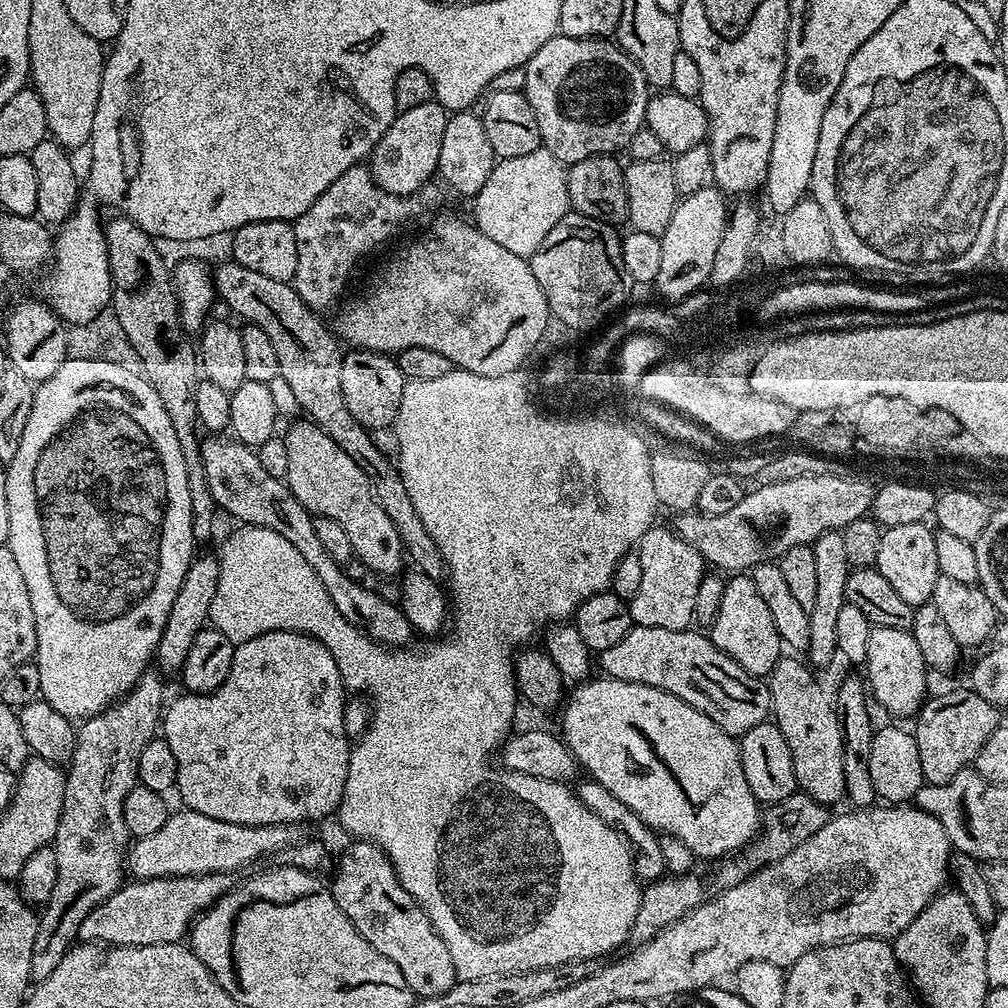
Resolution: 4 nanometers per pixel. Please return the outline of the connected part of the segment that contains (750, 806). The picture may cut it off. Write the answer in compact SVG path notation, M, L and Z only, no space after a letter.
M589 678L577 683L573 687L576 689L573 692L571 689L567 693L562 704L562 713L564 712L562 739L576 760L579 761L583 771L597 784L601 784L606 790L610 790L610 794L614 794L614 798L626 802L626 806L630 806L630 810L634 810L634 814L638 814L638 818L642 818L642 822L646 822L646 826L655 828L657 833L665 836L676 836L682 842L686 842L686 846L690 846L690 850L697 858L704 859L705 856L708 862L712 862L717 858L730 856L747 848L761 831L762 805L759 800L754 798L754 794L750 790L750 782L746 782L746 774L742 772L742 758L740 757L740 745L737 737L726 734L726 730L722 730L722 726L718 726L710 718L706 718L706 714L694 710L694 706L682 702L682 698L678 698L666 690L658 690L654 686L646 686L638 682L622 682L611 678L596 679Z

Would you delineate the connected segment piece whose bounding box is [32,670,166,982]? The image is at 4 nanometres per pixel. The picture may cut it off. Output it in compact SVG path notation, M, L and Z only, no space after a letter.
M159 671L145 672L132 691L79 725L76 749L66 765L66 798L62 802L62 822L58 822L54 841L58 882L54 882L54 894L50 894L38 916L40 925L38 938L34 938L32 959L33 981L39 982L54 974L54 966L62 962L77 939L82 918L86 918L94 906L106 902L106 898L125 883L130 837L124 803L126 794L130 794L140 778L138 758L149 742L157 739L162 724L166 707L163 679L165 677Z

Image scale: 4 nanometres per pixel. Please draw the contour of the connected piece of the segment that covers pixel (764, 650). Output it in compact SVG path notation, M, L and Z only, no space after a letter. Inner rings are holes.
M736 574L725 583L722 590L722 606L718 606L718 614L710 626L710 638L722 654L734 658L742 670L752 676L767 677L774 670L782 655L782 641L778 634L778 626L774 626L766 602L758 595L751 575Z

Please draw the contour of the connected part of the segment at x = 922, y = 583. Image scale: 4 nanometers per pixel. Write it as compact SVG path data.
M906 522L906 526L884 528L874 565L882 574L882 578L886 578L890 587L902 597L902 602L914 609L931 601L934 586L941 575L938 570L938 553L934 547L936 532L928 527L927 523Z

